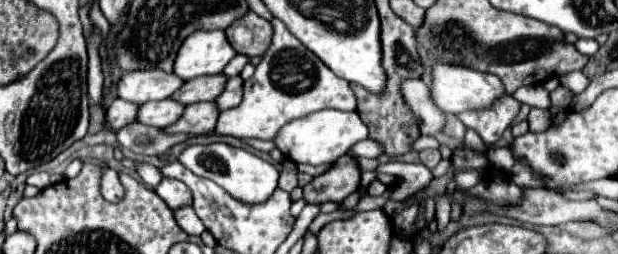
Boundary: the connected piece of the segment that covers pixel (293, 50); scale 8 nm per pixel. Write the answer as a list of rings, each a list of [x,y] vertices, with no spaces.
[[[273,18],[272,45],[262,57],[256,73],[244,81],[244,99],[238,107],[222,111],[216,131],[234,137],[274,139],[278,129],[292,119],[322,109],[354,111],[356,101],[350,83],[336,77],[314,53],[310,53],[279,19]]]

